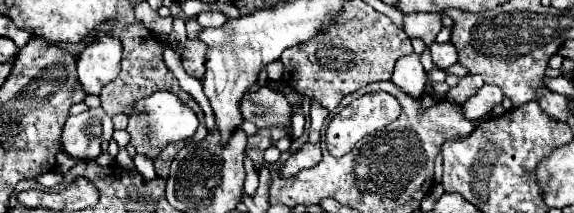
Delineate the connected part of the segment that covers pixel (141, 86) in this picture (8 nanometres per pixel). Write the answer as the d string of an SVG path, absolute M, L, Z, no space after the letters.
M129 24L127 28L123 28L121 32L121 42L123 42L123 60L121 60L121 72L117 76L117 80L113 80L111 84L107 84L101 92L101 108L109 114L109 116L115 116L115 114L131 114L133 112L133 106L137 100L141 98L147 98L149 94L157 92L157 90L169 90L169 92L175 92L177 96L181 96L181 100L191 106L191 110L197 114L199 118L199 128L197 132L184 141L180 141L177 144L169 144L164 150L161 151L159 156L155 159L155 174L161 176L161 178L167 178L169 174L169 166L177 156L180 149L185 147L189 142L203 142L203 138L207 136L207 130L203 128L203 110L199 108L199 104L193 100L191 94L185 94L181 88L179 88L179 82L173 78L173 72L165 66L163 62L163 42L157 38L155 32L147 30L145 26L141 24Z

